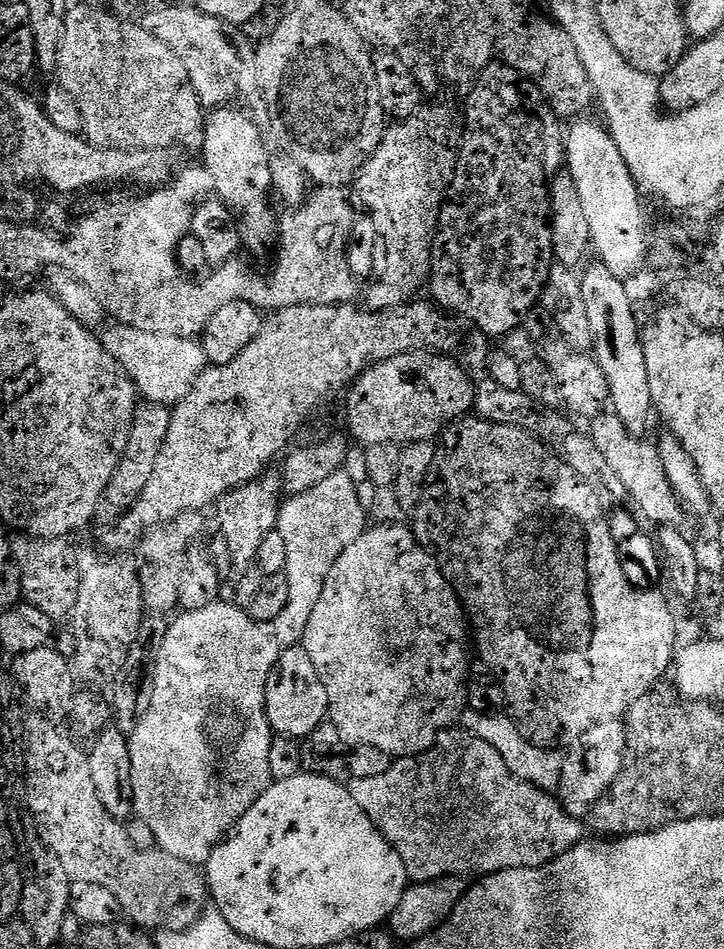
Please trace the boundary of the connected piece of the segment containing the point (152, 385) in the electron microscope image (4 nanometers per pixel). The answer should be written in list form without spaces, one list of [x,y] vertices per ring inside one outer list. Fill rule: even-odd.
[[[172,332],[159,333],[152,339],[140,336],[126,346],[121,367],[132,376],[139,392],[155,405],[174,406],[192,388],[192,381],[203,371],[205,359],[191,339],[181,339]],[[176,378],[186,378],[181,384]]]

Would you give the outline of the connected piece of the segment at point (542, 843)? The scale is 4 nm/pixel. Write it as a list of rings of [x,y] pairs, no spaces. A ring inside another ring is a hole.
[[[441,731],[434,746],[419,754],[397,759],[394,770],[398,770],[398,796],[394,796],[394,822],[398,824],[392,828],[390,836],[400,850],[409,881],[430,884],[460,874],[456,872],[491,874],[511,865],[515,856],[541,852],[544,858],[551,858],[568,851],[581,839],[581,825],[568,816],[551,791],[536,788],[513,776],[493,745],[487,745],[468,732]],[[434,776],[444,778],[444,782],[446,776],[452,778],[448,782],[454,782],[456,778],[456,784],[442,784],[444,788],[440,790],[438,784],[434,784]]]

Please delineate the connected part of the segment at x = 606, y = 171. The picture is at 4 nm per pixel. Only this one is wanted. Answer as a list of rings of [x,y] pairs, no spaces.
[[[576,120],[572,125],[567,125],[566,135],[563,139],[566,170],[573,176],[579,200],[579,214],[590,228],[589,238],[595,255],[617,274],[632,272],[636,267],[639,269],[646,256],[644,210],[640,206],[642,197],[636,189],[634,178],[618,150],[618,146],[612,141],[612,135],[603,123],[597,122],[595,124],[592,120]]]

